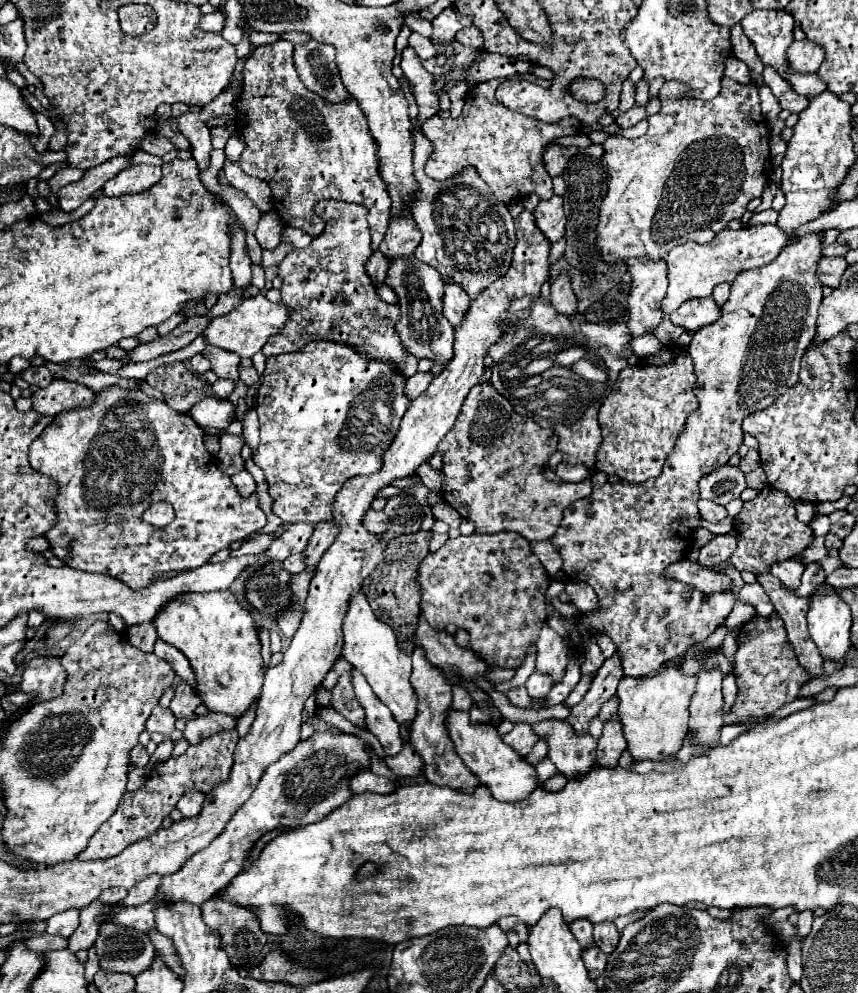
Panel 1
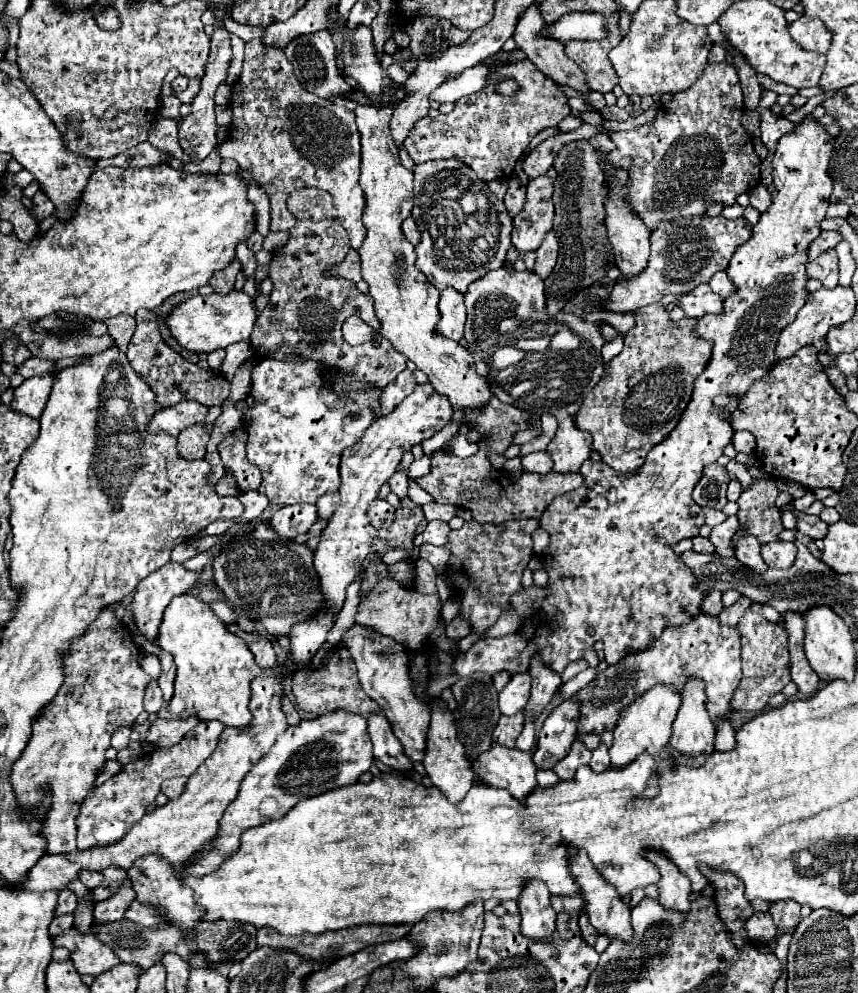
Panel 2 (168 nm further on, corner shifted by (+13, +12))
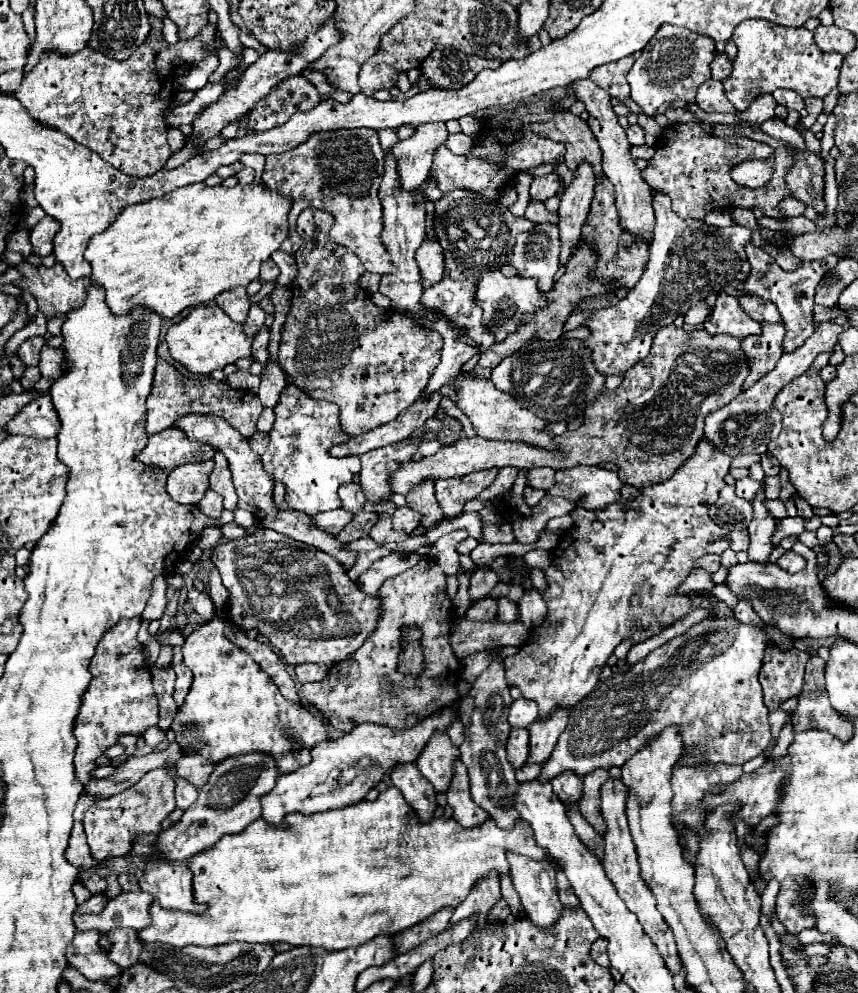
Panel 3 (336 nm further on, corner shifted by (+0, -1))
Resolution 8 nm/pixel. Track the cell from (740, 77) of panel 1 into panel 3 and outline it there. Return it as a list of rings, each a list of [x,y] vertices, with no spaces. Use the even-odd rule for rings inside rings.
[[[722,52],[722,54],[716,54],[714,56],[714,60],[712,60],[712,66],[710,66],[710,70],[712,70],[712,78],[716,78],[716,80],[724,80],[724,78],[728,78],[730,76],[730,58]]]

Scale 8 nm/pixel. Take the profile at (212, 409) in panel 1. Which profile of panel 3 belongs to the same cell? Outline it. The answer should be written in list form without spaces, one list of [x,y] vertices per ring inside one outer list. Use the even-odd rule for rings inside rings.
[[[168,428],[148,438],[146,448],[136,456],[142,464],[172,472],[182,464],[196,464],[214,458],[214,450],[202,442],[190,442],[180,428]]]

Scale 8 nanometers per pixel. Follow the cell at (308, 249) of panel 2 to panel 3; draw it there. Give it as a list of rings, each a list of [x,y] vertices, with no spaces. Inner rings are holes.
[[[306,208],[306,212],[302,212],[298,216],[298,234],[306,240],[304,246],[294,254],[296,258],[296,264],[298,264],[298,276],[296,280],[292,282],[292,306],[290,306],[290,312],[288,312],[288,318],[286,318],[286,324],[284,324],[284,330],[282,330],[282,340],[280,340],[280,366],[282,370],[290,376],[290,382],[296,384],[300,390],[304,390],[304,394],[308,394],[310,398],[314,400],[328,400],[328,402],[334,402],[340,406],[340,424],[344,428],[344,432],[348,436],[360,436],[364,432],[370,432],[372,428],[378,428],[380,424],[388,424],[392,422],[404,408],[408,408],[416,398],[420,398],[420,394],[424,392],[432,372],[436,370],[436,364],[440,362],[440,348],[442,348],[442,340],[440,340],[440,334],[434,332],[434,330],[426,330],[426,328],[416,328],[416,324],[412,324],[412,318],[408,316],[400,316],[396,310],[392,308],[378,308],[372,300],[370,300],[370,294],[368,292],[362,292],[360,286],[358,286],[358,280],[360,276],[366,272],[362,262],[356,260],[356,256],[352,256],[352,252],[336,242],[332,242],[328,238],[328,232],[332,228],[332,216],[326,214],[326,212],[320,212],[316,208]]]

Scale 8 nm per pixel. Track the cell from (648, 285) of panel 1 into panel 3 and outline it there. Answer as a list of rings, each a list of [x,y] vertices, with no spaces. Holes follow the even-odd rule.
[[[590,78],[588,80],[578,80],[572,84],[576,90],[576,98],[586,104],[586,110],[590,114],[588,126],[594,132],[600,150],[602,150],[602,160],[604,160],[604,176],[614,184],[616,190],[616,208],[620,212],[620,224],[626,228],[630,234],[642,238],[644,242],[652,242],[652,228],[654,228],[654,212],[652,212],[652,194],[650,186],[644,182],[640,170],[636,168],[632,156],[630,156],[630,142],[626,138],[624,128],[618,124],[618,116],[612,110],[610,104],[610,94],[602,88],[598,88]]]

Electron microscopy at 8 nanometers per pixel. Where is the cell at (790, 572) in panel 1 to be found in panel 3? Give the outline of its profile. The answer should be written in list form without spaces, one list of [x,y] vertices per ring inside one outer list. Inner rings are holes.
[[[788,550],[788,552],[784,552],[784,554],[780,556],[780,560],[778,560],[778,566],[780,566],[782,570],[790,572],[790,574],[796,574],[796,572],[804,570],[804,566],[806,566],[806,560],[804,560],[802,556],[798,556],[796,552]]]

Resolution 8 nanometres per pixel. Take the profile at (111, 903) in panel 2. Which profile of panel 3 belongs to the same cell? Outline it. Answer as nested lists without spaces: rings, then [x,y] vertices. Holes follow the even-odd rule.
[[[110,930],[108,938],[112,940],[112,948],[108,952],[108,958],[120,968],[120,972],[128,970],[138,962],[142,944],[136,938],[134,930]]]

